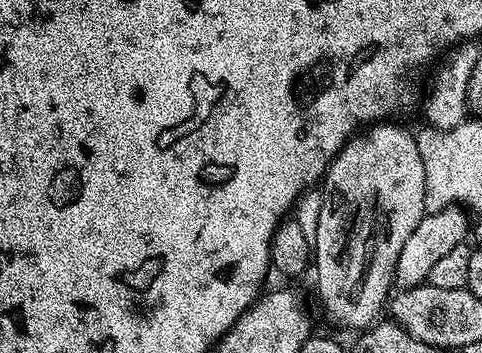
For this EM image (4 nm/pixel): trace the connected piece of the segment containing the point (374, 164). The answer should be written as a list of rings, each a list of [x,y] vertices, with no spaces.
[[[383,121],[373,124],[365,129],[359,130],[354,138],[348,140],[340,153],[330,163],[330,168],[326,170],[324,182],[321,184],[322,204],[320,205],[320,221],[316,221],[316,237],[312,240],[312,271],[318,274],[318,295],[322,298],[322,305],[327,313],[335,319],[342,327],[358,327],[366,329],[383,314],[388,300],[395,286],[394,270],[396,261],[400,257],[400,249],[404,249],[404,241],[416,230],[416,225],[428,213],[426,207],[426,163],[422,160],[422,151],[418,148],[418,143],[414,140],[414,135],[410,131],[405,131],[402,127],[397,127],[394,121]]]

